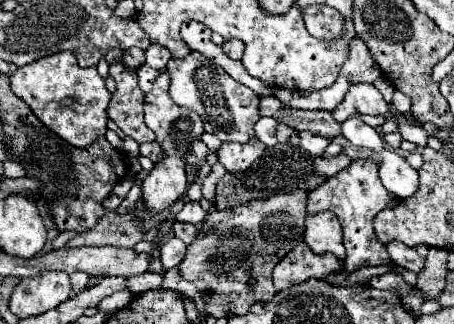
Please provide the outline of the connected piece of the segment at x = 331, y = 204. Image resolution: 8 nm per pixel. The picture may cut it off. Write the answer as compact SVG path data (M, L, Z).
M367 157L367 159L353 161L347 169L343 169L341 173L337 173L335 177L319 185L315 191L311 191L307 213L333 211L339 217L346 249L343 267L347 273L353 273L363 265L389 265L391 263L391 257L385 245L381 245L375 237L373 217L387 207L395 207L397 203L399 199L391 191L387 191L379 179L379 165L371 157Z

